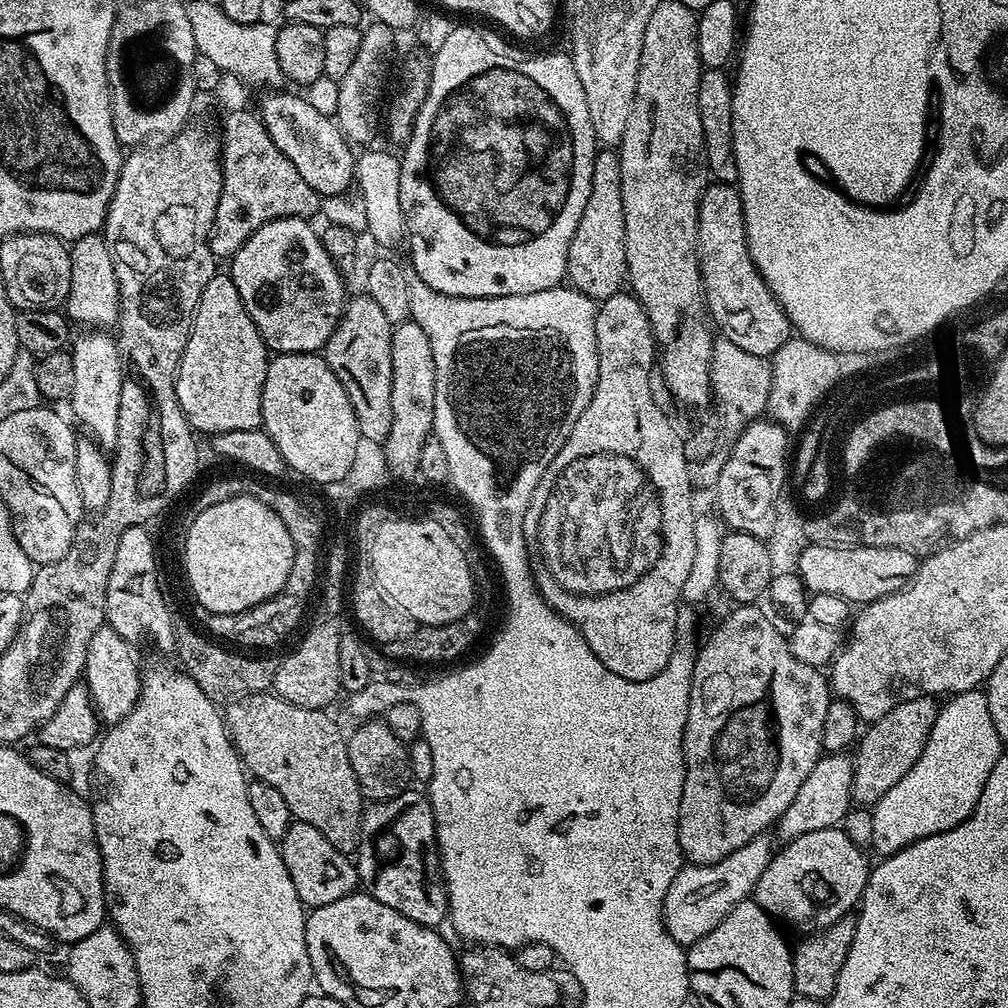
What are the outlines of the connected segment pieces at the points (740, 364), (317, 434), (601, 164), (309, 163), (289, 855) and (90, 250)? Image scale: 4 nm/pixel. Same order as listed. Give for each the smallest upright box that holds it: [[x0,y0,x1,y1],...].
[[694,337,773,489],[262,352,361,484],[567,150,628,302],[258,90,355,197],[278,823,358,909],[66,235,120,330]]

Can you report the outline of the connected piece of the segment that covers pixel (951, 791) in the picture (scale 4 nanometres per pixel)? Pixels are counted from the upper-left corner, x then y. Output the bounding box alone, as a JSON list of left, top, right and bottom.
[871,690,1002,857]

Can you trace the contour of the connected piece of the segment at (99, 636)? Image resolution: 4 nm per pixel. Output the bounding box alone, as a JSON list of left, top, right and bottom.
[82,623,142,726]

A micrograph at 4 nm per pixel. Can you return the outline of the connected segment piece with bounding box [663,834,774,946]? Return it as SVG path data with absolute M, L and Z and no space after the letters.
M769 835L755 836L734 853L714 864L686 864L670 882L663 899L664 925L674 939L685 946L704 937L722 922L722 918L738 904L747 899L756 889L758 878L769 864L774 847Z

